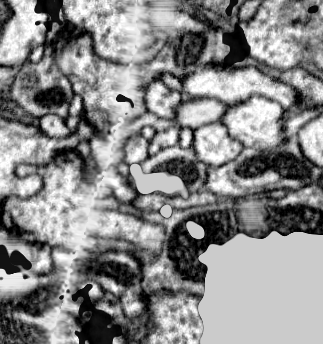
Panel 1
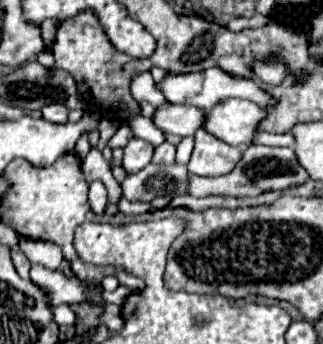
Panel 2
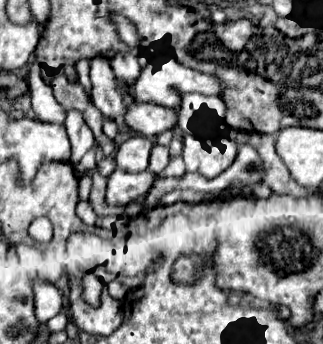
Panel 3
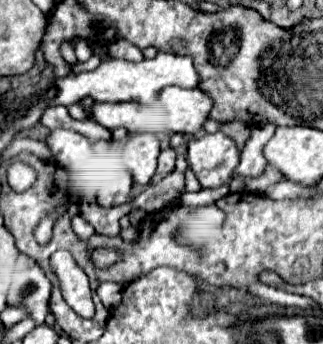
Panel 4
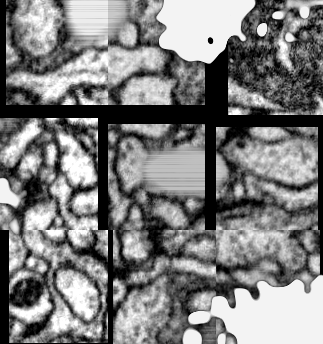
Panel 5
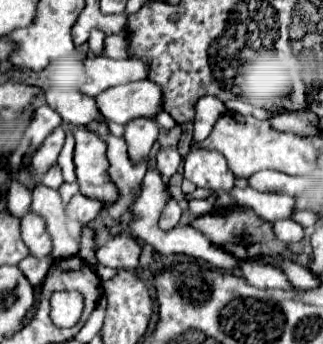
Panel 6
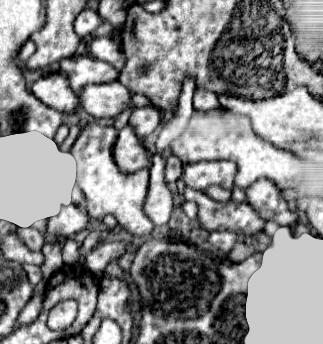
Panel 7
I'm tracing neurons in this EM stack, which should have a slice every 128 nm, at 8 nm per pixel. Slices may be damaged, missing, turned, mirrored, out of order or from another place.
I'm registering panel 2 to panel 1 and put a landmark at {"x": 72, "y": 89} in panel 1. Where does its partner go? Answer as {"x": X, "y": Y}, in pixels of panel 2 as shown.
{"x": 73, "y": 82}

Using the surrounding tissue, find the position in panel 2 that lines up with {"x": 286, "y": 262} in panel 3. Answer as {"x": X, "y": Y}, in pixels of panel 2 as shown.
{"x": 279, "y": 262}

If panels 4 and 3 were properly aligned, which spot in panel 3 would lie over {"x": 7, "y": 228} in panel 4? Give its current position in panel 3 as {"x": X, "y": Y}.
{"x": 0, "y": 228}

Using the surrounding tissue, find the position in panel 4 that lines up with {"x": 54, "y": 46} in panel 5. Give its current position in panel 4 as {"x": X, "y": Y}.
{"x": 49, "y": 56}

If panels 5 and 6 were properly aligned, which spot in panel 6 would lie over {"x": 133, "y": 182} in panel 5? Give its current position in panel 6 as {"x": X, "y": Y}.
{"x": 144, "y": 173}

